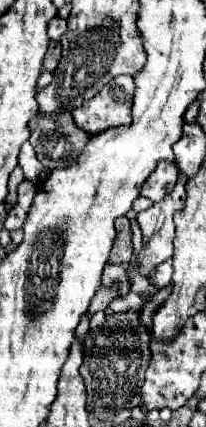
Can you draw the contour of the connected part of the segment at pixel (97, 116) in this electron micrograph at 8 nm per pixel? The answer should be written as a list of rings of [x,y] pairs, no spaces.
[[[120,75],[112,79],[100,93],[90,101],[84,101],[82,107],[72,111],[74,123],[86,133],[100,133],[108,127],[128,125],[132,121],[130,107],[134,95],[134,79],[130,75]]]

